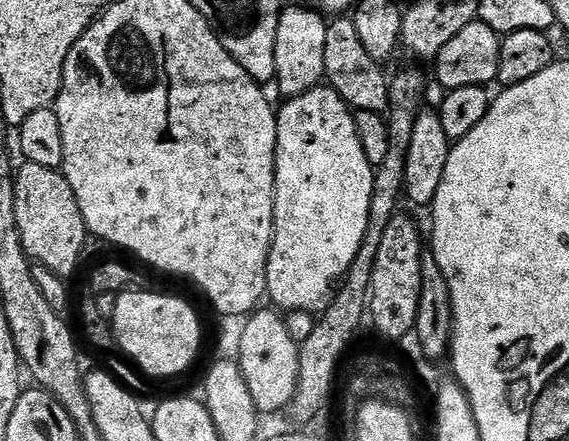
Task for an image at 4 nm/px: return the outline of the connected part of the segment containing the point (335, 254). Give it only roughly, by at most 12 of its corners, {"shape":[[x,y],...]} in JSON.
{"shape":[[330,85],[275,116],[267,295],[331,302],[375,168]]}

